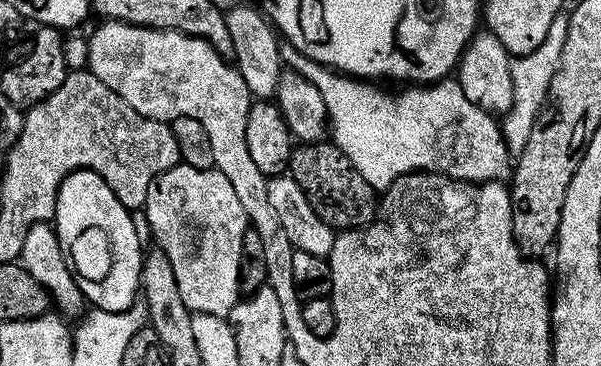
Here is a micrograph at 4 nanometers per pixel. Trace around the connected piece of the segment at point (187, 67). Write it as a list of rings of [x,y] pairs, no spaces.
[[[105,19],[92,35],[88,36],[88,72],[96,75],[103,83],[115,91],[129,106],[145,118],[172,123],[176,118],[191,117],[202,123],[207,131],[214,152],[215,165],[221,174],[231,181],[231,187],[239,198],[239,203],[247,211],[250,226],[259,232],[259,239],[263,242],[263,257],[266,273],[266,284],[275,291],[279,305],[282,308],[286,338],[292,348],[300,348],[303,338],[300,306],[301,300],[295,291],[292,278],[292,256],[295,248],[274,210],[268,193],[268,178],[252,162],[247,148],[247,113],[253,102],[253,96],[236,66],[219,53],[209,41],[190,33],[183,33],[176,29],[153,29],[141,26],[137,22],[120,19]]]

